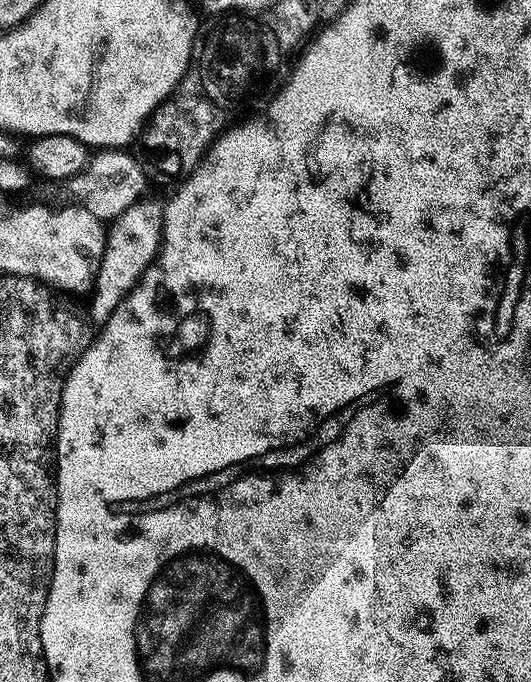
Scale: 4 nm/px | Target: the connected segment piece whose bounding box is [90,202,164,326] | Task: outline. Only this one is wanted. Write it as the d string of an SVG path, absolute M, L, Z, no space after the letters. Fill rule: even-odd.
M148 202L135 204L126 210L117 220L107 225L108 242L102 266L96 275L96 282L90 289L92 296L91 323L103 326L114 314L121 302L129 296L133 288L140 283L141 276L160 255L160 244L164 241L164 221L161 213L156 212Z

